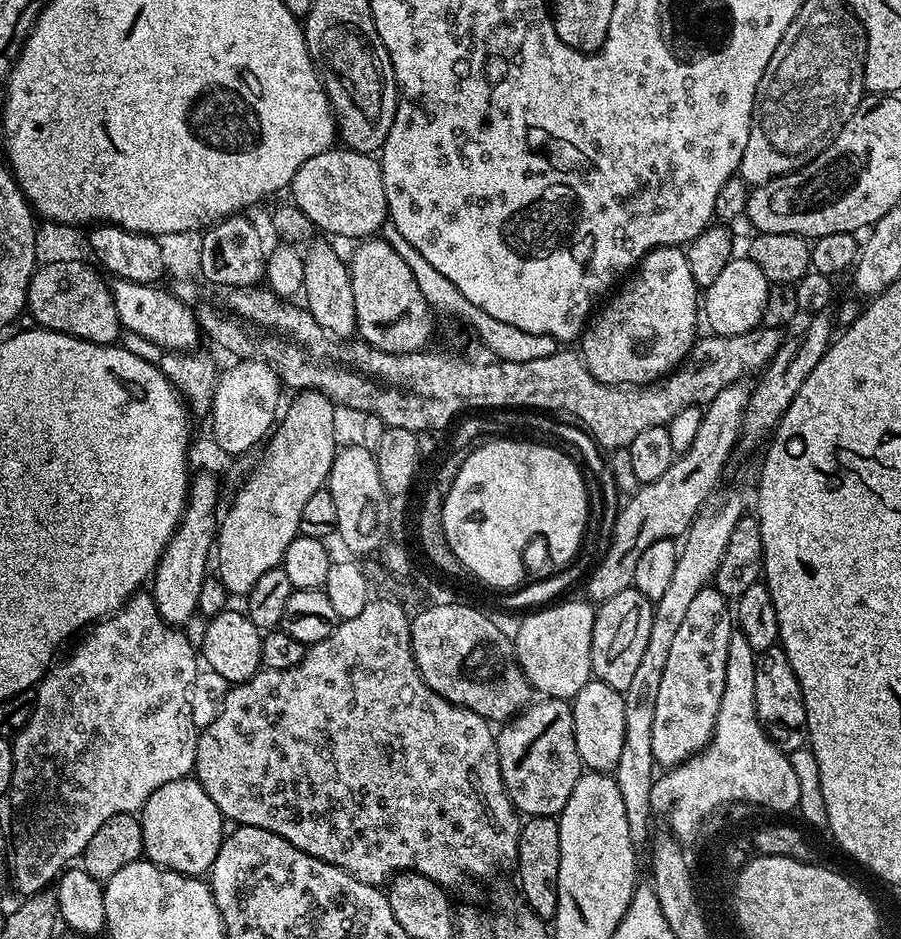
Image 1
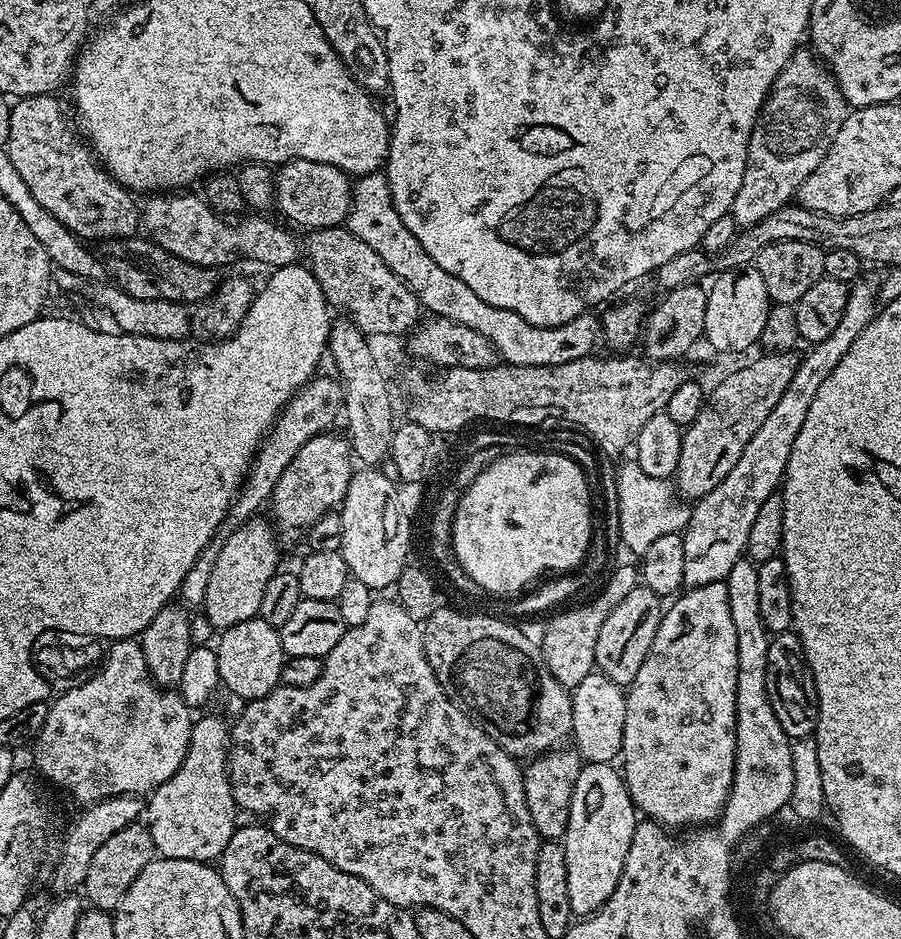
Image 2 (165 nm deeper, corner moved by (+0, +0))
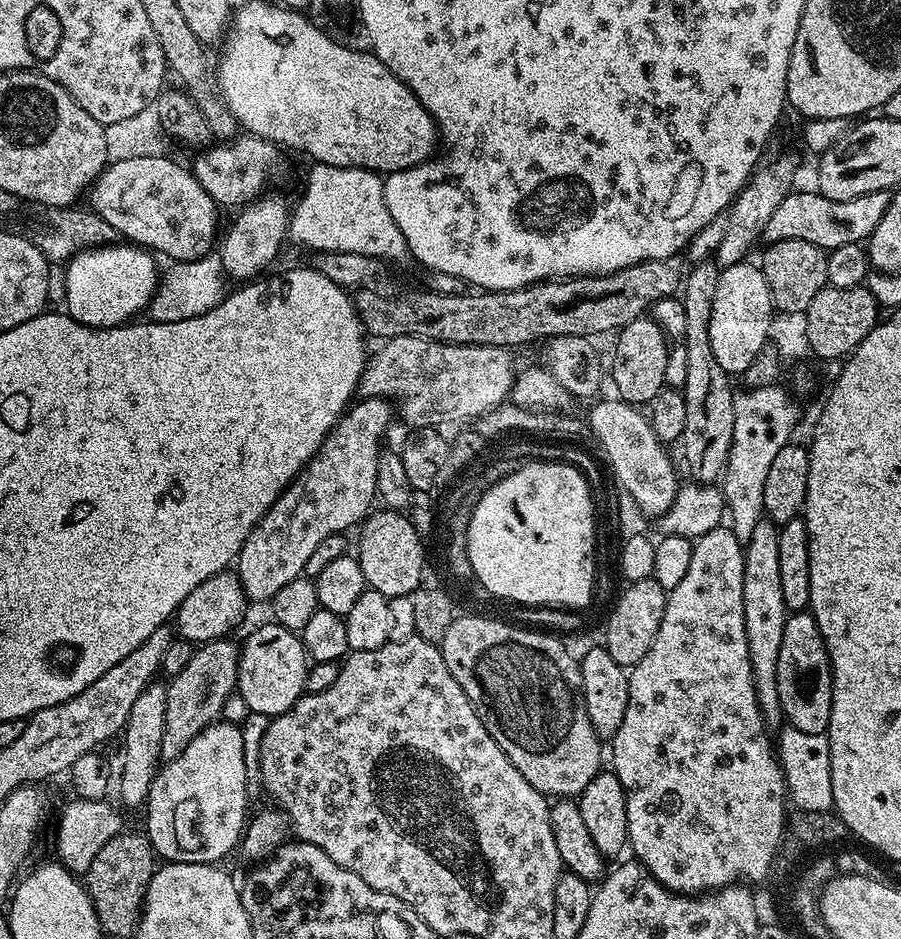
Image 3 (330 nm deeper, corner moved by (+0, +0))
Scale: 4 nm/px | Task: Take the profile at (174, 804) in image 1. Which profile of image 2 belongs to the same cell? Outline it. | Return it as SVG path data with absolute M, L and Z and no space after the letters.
M204 716L192 726L192 738L186 758L180 769L162 786L151 793L146 804L146 827L152 831L157 853L165 860L215 861L230 842L238 827L236 812L238 805L232 796L230 779L230 724L220 716Z

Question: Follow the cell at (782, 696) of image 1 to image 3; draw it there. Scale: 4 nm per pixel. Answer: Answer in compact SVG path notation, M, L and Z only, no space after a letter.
M811 611L793 612L784 623L782 646L778 646L778 698L783 719L802 734L825 735L830 722L832 705L832 667L828 661L828 651L824 645L818 624L814 622Z

